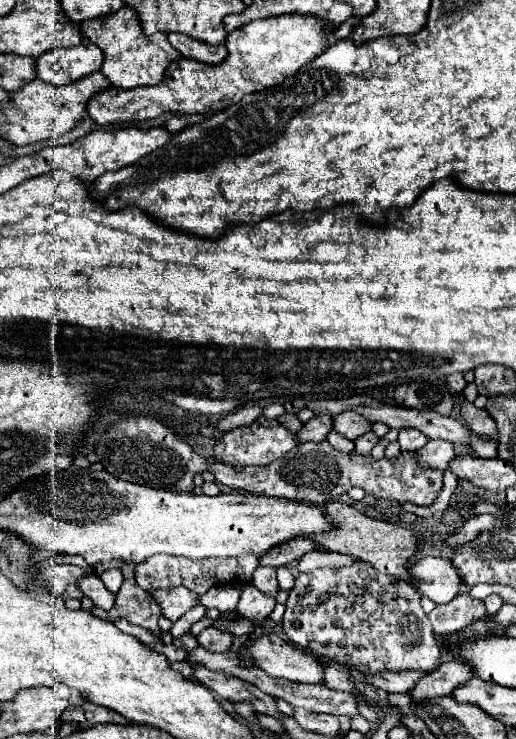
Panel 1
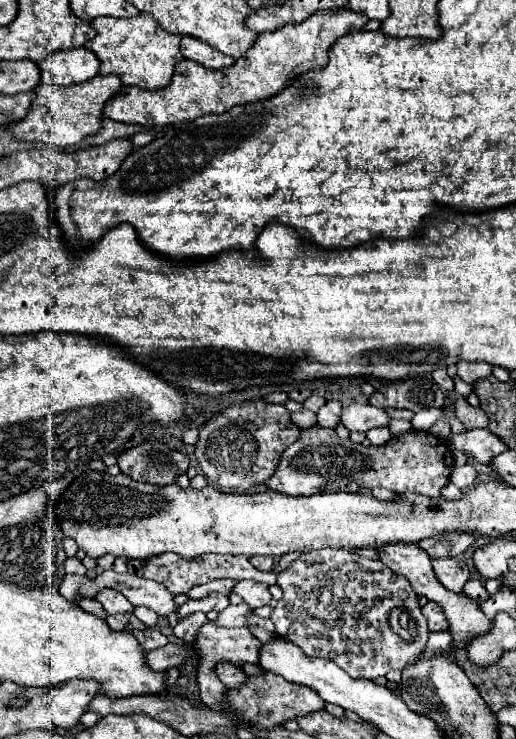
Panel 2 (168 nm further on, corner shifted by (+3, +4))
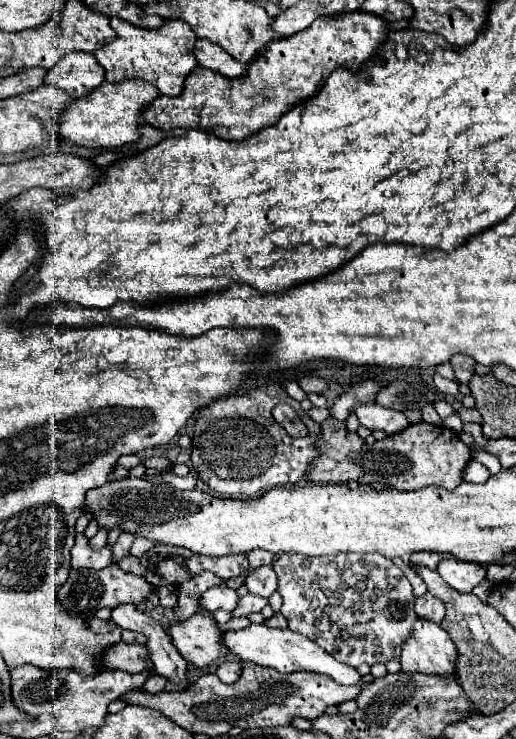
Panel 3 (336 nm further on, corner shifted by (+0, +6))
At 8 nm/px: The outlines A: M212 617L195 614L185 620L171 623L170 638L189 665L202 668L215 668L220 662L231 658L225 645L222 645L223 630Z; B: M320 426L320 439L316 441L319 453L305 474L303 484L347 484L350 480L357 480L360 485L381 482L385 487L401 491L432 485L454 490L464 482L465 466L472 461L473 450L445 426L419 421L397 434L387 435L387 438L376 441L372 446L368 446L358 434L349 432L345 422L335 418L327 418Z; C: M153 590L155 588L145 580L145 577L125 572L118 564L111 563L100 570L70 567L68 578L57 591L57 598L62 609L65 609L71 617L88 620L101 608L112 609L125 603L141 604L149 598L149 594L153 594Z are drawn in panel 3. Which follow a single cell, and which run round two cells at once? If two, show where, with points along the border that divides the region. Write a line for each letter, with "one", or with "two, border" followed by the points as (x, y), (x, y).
A: one
B: one
C: one

